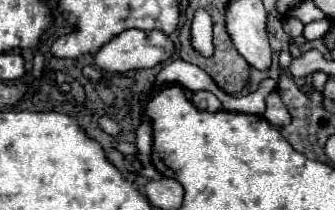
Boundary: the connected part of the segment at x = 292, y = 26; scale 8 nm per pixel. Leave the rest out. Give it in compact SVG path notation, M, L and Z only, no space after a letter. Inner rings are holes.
M287 18L287 21L284 19L282 22L282 28L286 34L290 34L292 38L300 36L302 30L304 30L304 24L297 18Z

